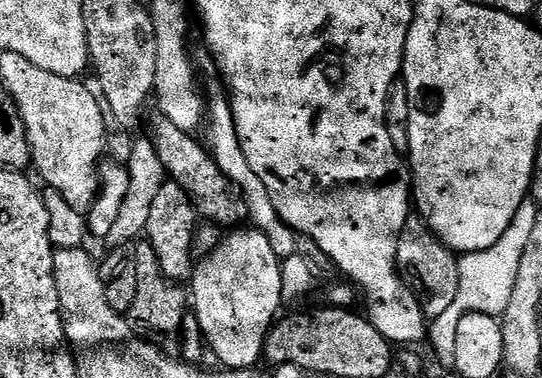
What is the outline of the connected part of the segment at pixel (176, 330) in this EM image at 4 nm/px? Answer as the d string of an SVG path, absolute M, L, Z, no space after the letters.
M139 239L133 249L136 258L136 298L128 313L130 330L161 352L177 353L182 346L182 323L188 313L187 289L181 283L162 276L156 250L152 250L149 240Z

